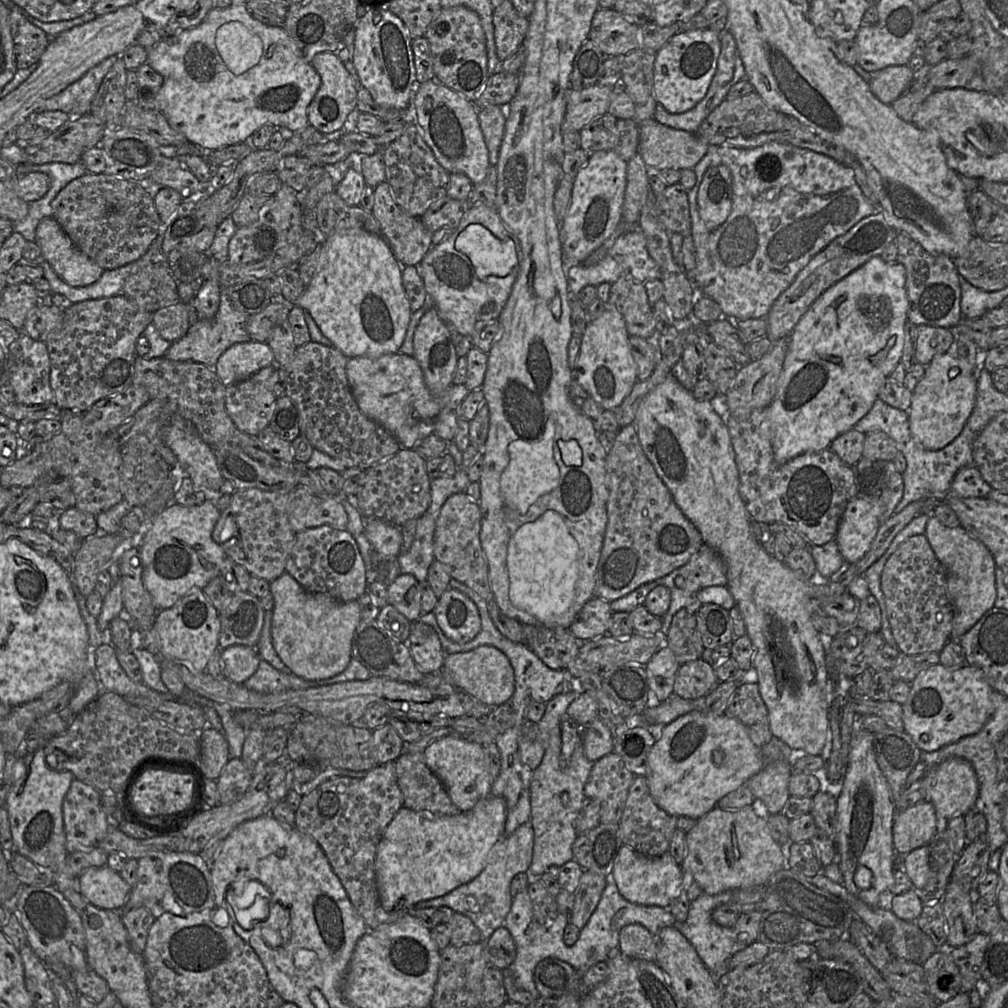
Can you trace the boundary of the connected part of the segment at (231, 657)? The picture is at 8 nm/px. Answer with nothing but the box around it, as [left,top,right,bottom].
[221,646,260,684]

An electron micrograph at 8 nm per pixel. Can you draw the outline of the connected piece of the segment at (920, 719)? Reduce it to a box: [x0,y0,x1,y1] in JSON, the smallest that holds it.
[902,662,995,752]

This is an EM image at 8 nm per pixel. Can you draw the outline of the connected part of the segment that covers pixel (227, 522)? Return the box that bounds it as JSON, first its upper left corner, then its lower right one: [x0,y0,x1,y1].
[212,488,295,582]

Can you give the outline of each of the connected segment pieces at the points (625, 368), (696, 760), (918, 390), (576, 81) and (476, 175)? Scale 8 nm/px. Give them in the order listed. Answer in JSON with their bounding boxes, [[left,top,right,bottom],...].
[[575,305,639,410],[646,710,763,820],[909,352,977,450],[571,39,606,90],[403,78,490,184]]

